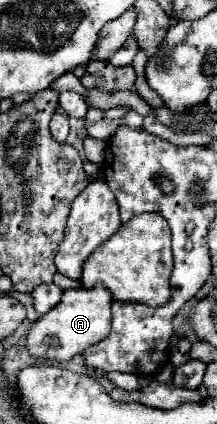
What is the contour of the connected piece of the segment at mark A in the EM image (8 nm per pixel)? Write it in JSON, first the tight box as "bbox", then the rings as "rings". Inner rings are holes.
{"bbox":[26,283,112,361],"rings":[[[102,283],[92,289],[78,287],[64,291],[62,301],[32,325],[26,339],[26,349],[32,357],[42,361],[68,361],[74,355],[80,355],[90,345],[96,345],[108,337],[112,327],[112,301],[110,291]]]}

